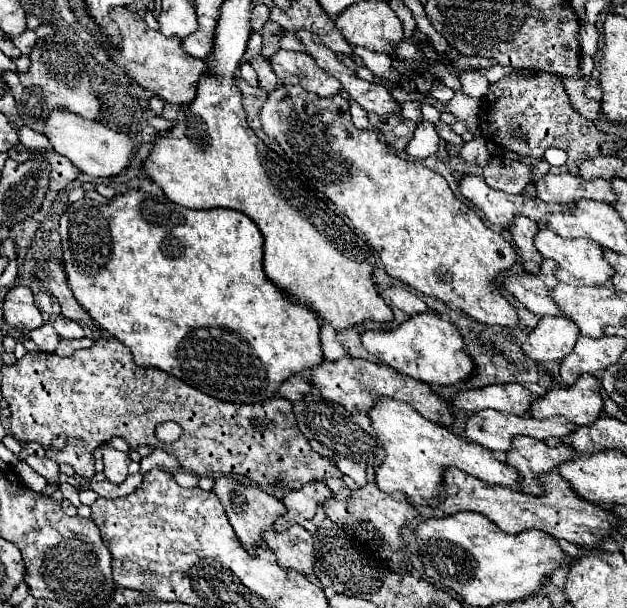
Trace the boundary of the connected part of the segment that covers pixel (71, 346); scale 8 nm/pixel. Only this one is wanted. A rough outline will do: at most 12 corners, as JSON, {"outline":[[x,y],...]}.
{"outline":[[87,339],[75,341],[59,341],[59,347],[55,349],[57,355],[69,357],[77,349],[91,347],[93,341]]}

